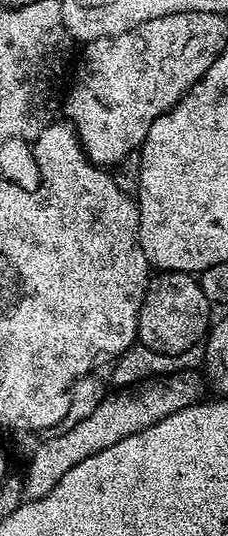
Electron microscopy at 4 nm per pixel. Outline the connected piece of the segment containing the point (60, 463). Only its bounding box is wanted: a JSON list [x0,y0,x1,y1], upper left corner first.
[24,369,204,501]

